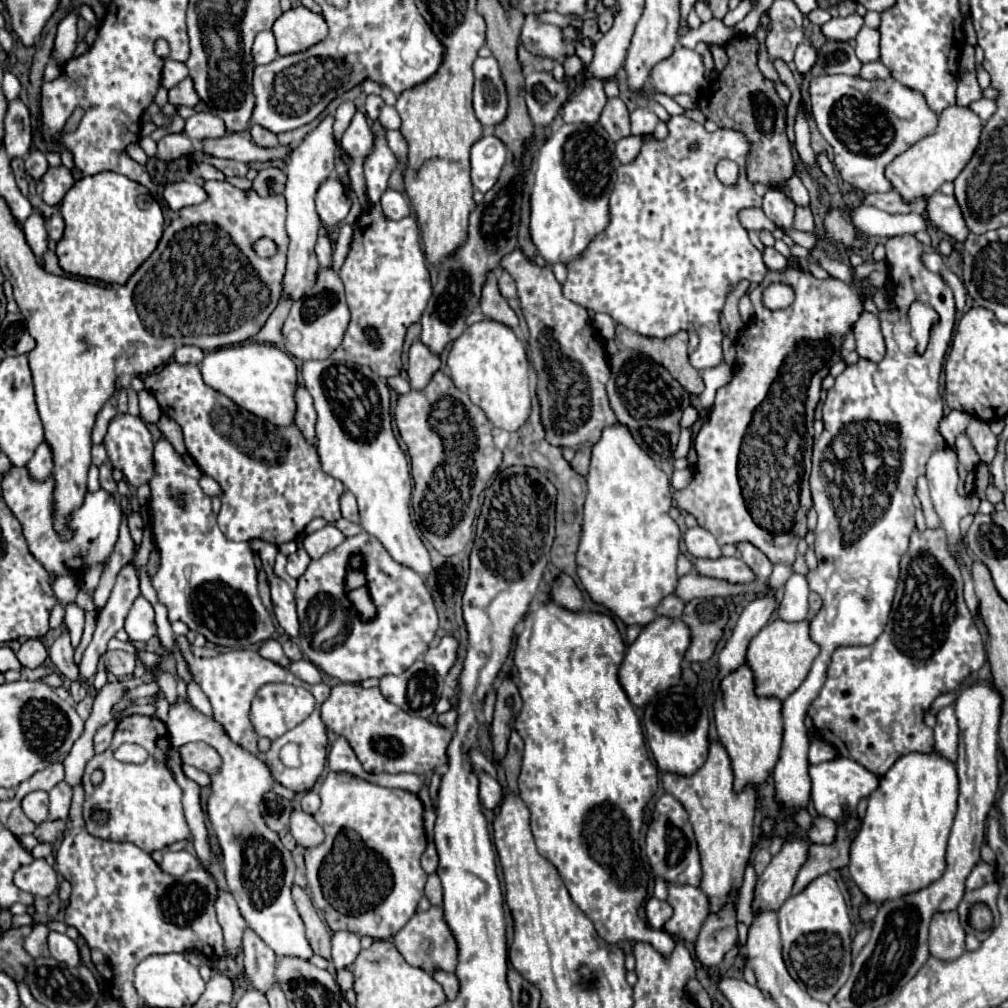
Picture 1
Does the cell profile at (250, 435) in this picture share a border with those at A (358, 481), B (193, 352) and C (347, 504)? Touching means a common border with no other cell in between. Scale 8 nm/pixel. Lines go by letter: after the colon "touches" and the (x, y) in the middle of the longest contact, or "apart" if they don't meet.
A: touches (325, 471)
B: touches (184, 363)
C: touches (339, 503)

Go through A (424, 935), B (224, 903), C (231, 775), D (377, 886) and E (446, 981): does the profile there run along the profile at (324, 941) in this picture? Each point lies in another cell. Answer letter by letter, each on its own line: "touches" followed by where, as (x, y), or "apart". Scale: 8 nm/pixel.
A: apart
B: apart
C: touches (301, 920)
D: touches (326, 923)
E: apart

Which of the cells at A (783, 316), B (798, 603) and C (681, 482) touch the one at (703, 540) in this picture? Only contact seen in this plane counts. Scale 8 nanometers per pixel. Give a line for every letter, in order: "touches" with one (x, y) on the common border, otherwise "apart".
A: touches (710, 533)
B: apart
C: apart

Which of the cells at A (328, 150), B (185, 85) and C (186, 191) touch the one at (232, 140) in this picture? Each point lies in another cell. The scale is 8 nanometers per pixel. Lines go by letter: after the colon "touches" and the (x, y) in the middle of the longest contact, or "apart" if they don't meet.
A: touches (288, 154)
B: apart
C: apart

